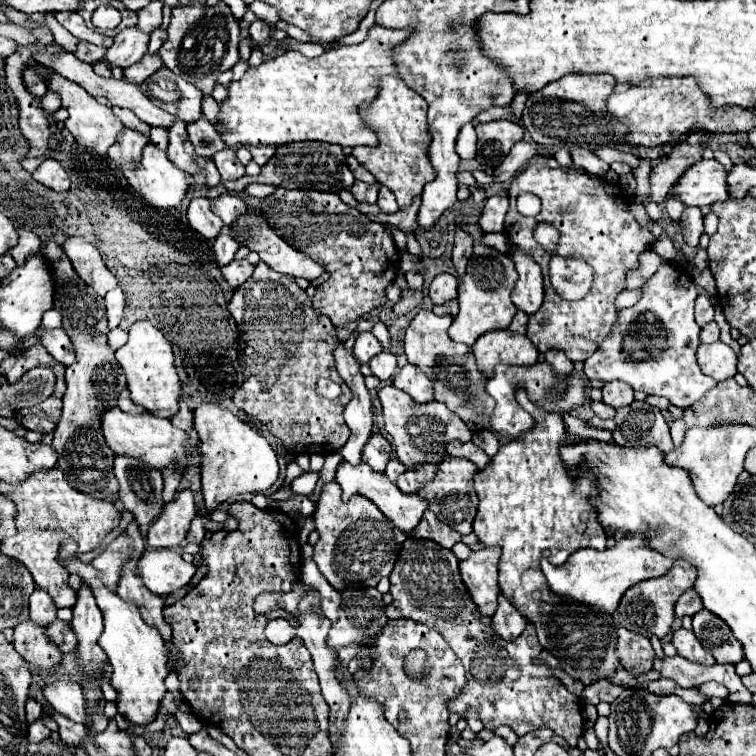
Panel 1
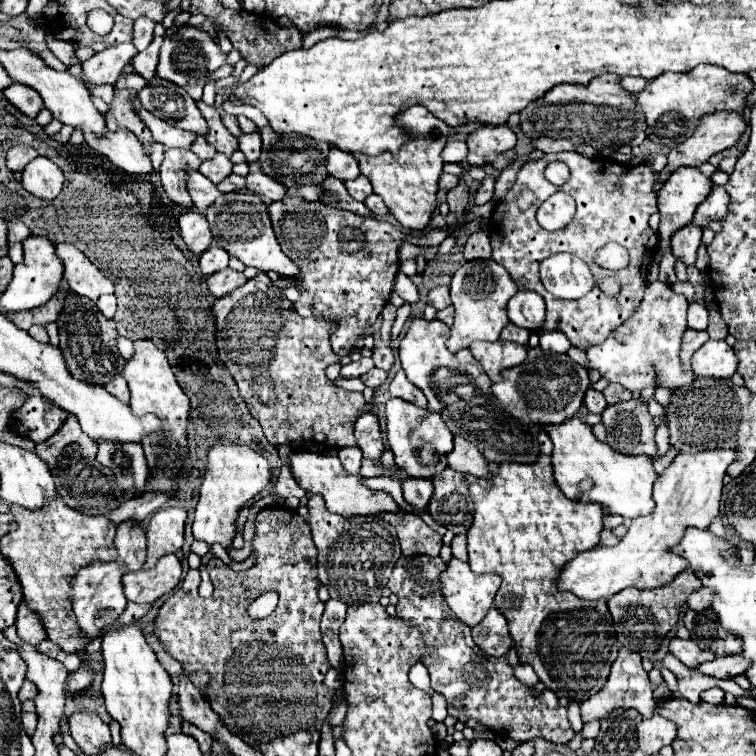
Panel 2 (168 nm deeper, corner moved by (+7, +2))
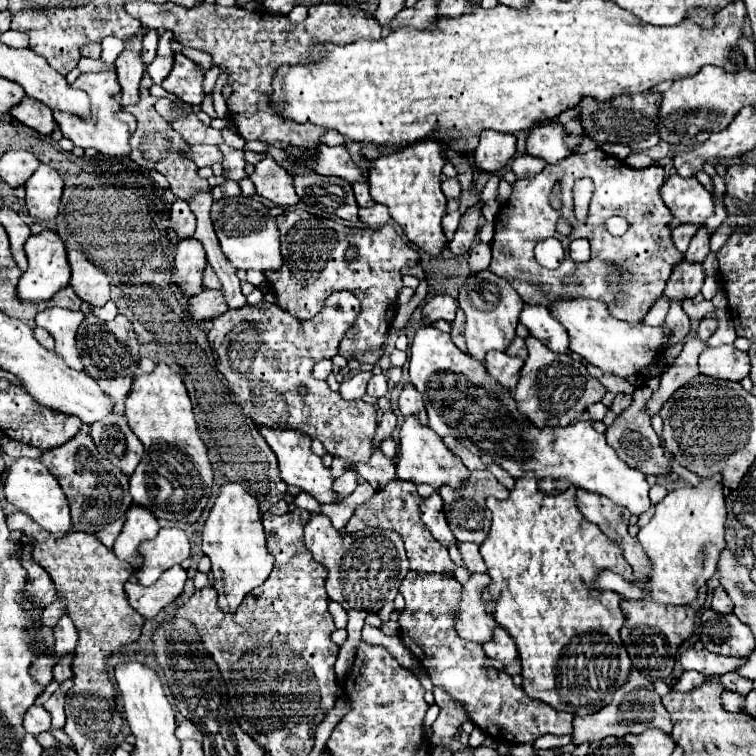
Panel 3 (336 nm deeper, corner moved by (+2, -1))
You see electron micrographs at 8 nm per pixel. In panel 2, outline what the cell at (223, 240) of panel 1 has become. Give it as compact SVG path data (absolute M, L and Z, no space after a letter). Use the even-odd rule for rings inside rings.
M212 245L212 247L210 247L208 251L204 251L202 257L200 257L200 271L202 271L206 277L212 275L212 273L216 273L216 271L222 271L222 269L228 267L228 257L230 257L230 255L228 255L224 249Z

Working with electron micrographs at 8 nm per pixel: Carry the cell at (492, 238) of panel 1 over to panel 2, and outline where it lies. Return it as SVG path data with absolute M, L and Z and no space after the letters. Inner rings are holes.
M486 231L472 233L464 245L464 257L466 261L476 261L476 259L490 259L492 247Z

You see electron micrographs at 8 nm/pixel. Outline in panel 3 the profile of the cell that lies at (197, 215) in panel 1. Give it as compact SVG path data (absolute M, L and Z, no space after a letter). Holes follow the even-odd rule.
M193 236L179 240L173 264L173 274L175 274L173 282L181 284L185 296L195 296L201 292L201 276L205 266L207 266L207 256L199 240Z

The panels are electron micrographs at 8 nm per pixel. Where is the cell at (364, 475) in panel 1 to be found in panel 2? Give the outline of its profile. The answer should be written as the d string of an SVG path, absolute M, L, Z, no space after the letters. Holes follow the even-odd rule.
M292 451L288 457L288 467L292 471L292 477L296 483L306 489L312 495L322 495L326 501L326 507L330 513L338 515L378 515L382 511L396 511L398 505L388 493L374 493L368 487L362 485L360 475L348 475L344 473L344 467L340 465L340 459L336 455L324 455L324 453L312 453L312 451Z

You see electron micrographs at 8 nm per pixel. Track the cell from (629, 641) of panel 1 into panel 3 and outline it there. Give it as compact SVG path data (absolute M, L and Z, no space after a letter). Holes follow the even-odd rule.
M631 668L625 684L615 690L613 702L595 712L593 716L575 716L573 720L573 744L583 744L583 742L595 742L603 740L607 736L625 736L625 734L637 734L645 732L645 728L661 728L663 732L671 732L673 724L667 714L667 710L661 704L661 698L653 690L653 684L637 670Z

